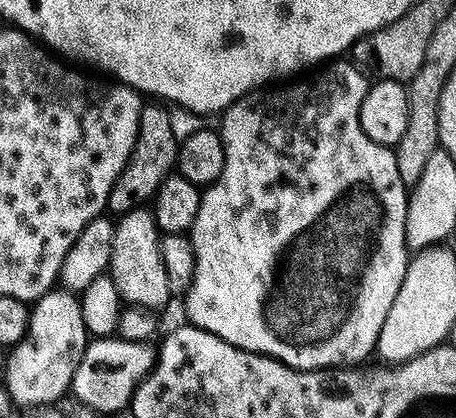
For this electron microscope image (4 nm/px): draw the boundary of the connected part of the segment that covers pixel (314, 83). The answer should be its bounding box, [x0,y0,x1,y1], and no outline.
[185,58,409,368]

